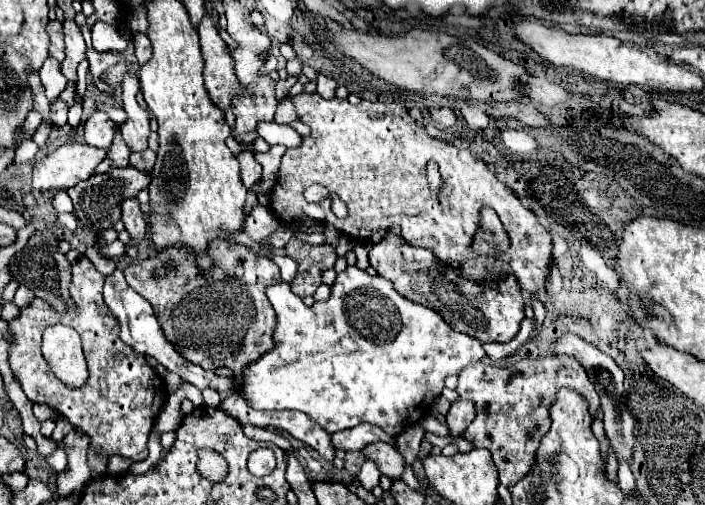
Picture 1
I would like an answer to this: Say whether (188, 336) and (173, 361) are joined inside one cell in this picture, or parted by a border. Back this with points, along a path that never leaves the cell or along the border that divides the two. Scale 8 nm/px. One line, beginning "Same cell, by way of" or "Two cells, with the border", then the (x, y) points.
Two cells, with the border (128, 285), (150, 303), (154, 315), (156, 315), (162, 326), (166, 339), (174, 345), (176, 351), (184, 359), (199, 365), (202, 369), (214, 372)

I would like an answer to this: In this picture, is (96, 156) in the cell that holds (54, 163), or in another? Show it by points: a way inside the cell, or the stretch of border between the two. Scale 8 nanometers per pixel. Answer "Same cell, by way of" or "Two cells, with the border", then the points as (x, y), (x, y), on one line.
Same cell, by way of (75, 162)

